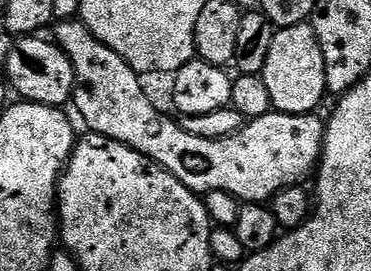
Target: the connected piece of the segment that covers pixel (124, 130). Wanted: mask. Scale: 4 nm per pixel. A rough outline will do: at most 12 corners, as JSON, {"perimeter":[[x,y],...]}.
{"perimeter":[[82,20],[54,41],[86,129],[200,196],[243,204],[306,183],[318,113],[272,112],[233,136],[185,132]]}

